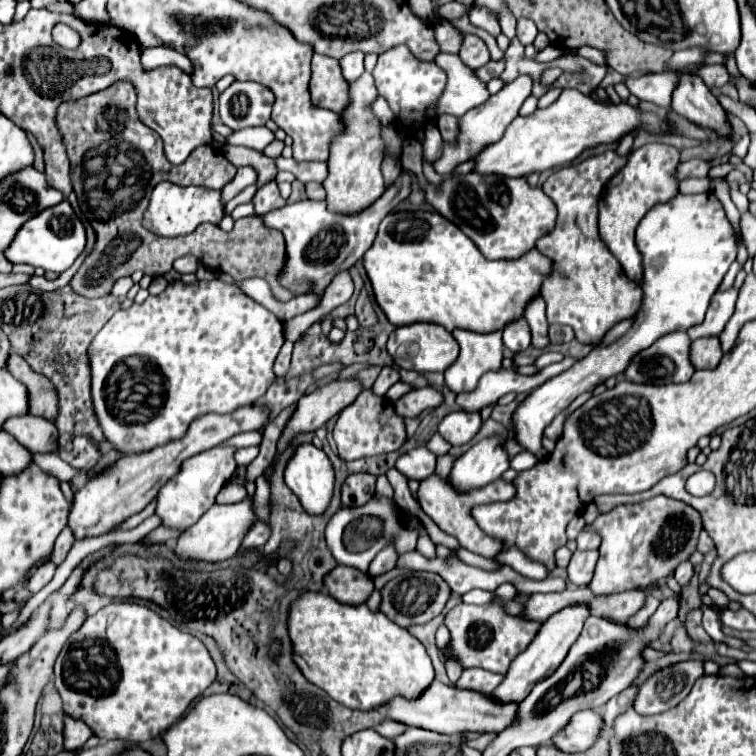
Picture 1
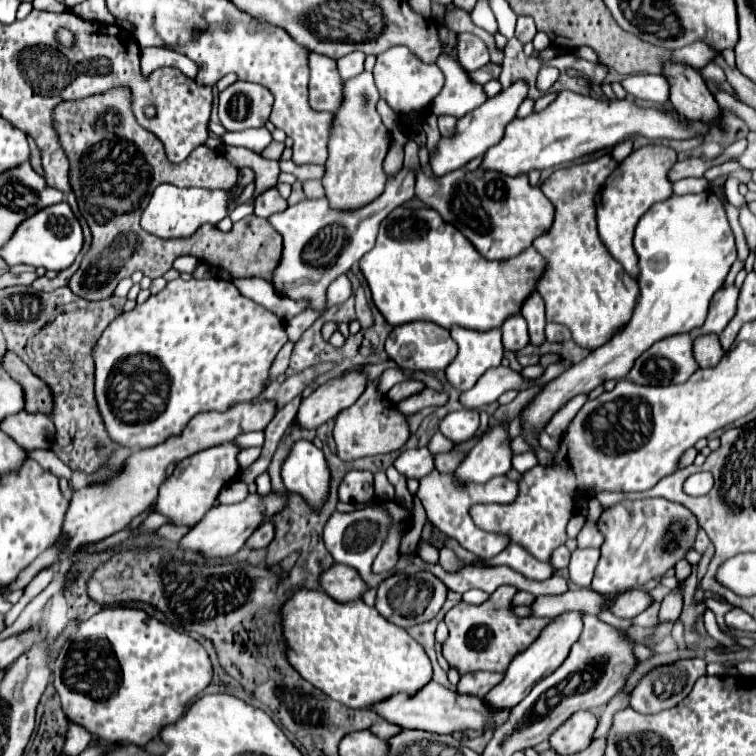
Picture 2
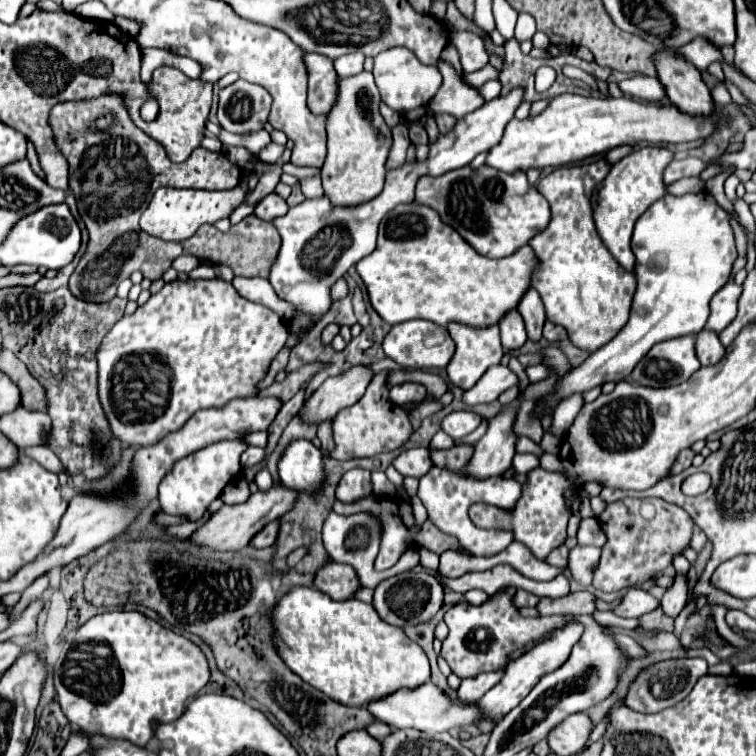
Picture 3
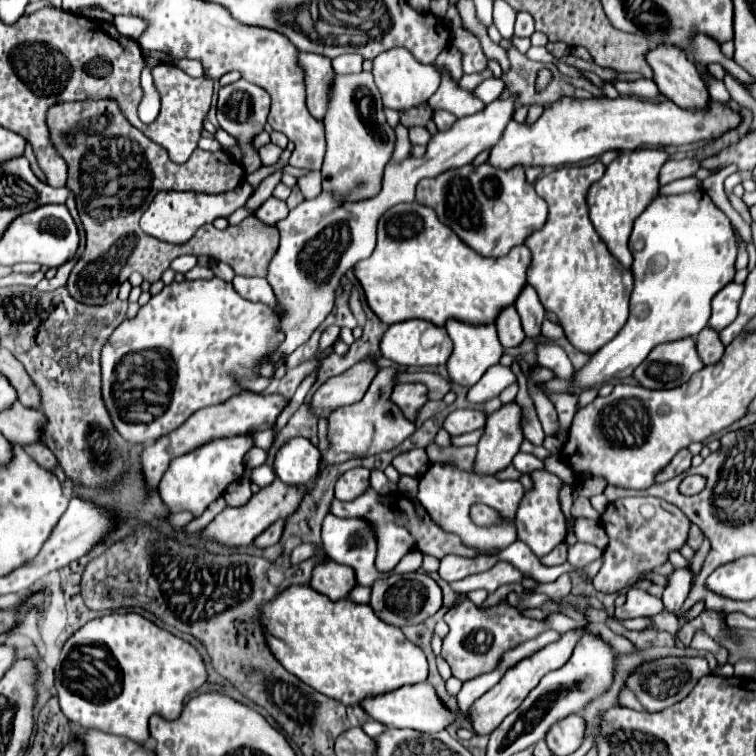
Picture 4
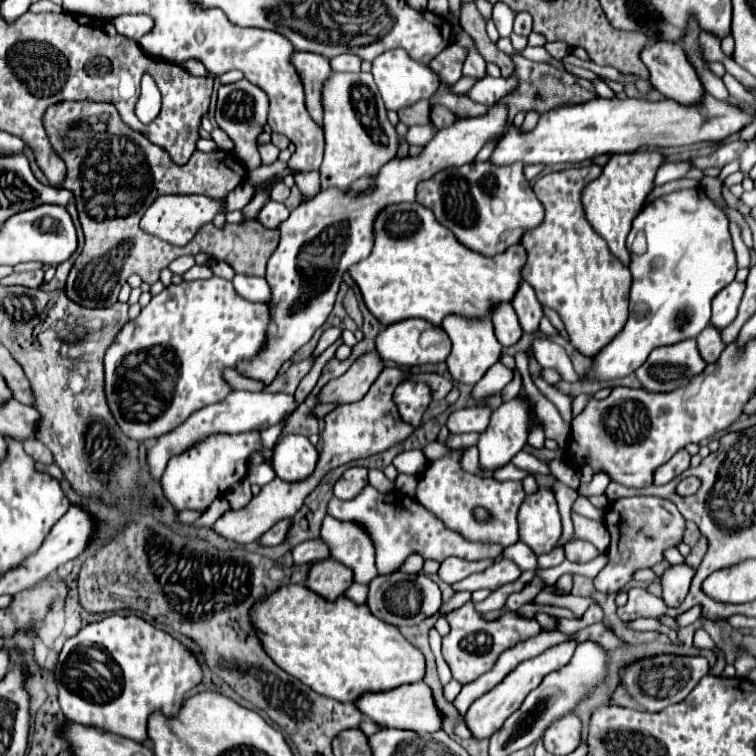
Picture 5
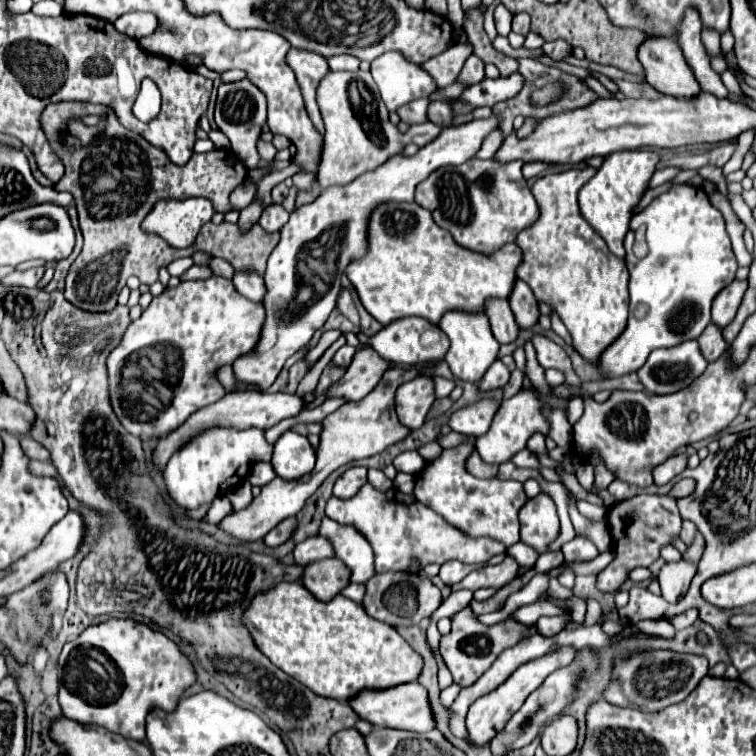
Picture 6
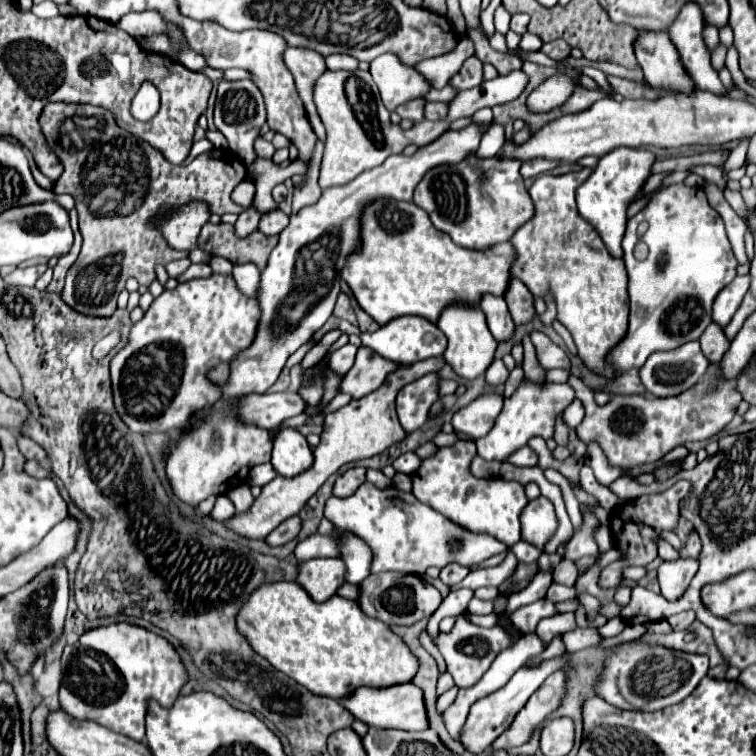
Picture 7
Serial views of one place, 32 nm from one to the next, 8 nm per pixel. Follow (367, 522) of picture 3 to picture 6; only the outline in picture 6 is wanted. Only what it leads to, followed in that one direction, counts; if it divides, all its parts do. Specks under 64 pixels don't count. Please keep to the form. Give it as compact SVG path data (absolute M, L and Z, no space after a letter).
M324 518L320 536L330 540L334 556L352 570L352 582L366 584L376 574L372 546L354 526L342 526L330 518Z

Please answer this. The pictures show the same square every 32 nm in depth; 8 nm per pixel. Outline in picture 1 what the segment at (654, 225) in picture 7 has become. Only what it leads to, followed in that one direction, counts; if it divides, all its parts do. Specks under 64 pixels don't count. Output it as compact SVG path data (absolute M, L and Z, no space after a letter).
M714 192L694 196L678 194L670 202L654 206L642 218L640 230L636 228L636 244L644 256L644 278L640 284L644 298L632 330L628 330L610 346L594 348L570 370L534 388L512 414L514 440L524 450L536 454L540 460L544 460L548 454L542 448L544 428L560 412L564 412L576 396L582 392L592 392L610 376L622 374L636 352L648 348L668 332L686 330L694 324L700 324L704 320L712 294L718 290L718 284L722 282L730 264L736 260L734 230Z

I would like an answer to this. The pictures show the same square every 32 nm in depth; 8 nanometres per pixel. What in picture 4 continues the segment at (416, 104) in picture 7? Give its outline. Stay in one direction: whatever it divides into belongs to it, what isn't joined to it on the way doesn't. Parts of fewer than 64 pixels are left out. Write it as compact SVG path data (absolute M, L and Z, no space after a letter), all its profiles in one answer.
M422 104L422 106L400 112L400 122L408 128L410 126L424 126L430 118L432 118L432 110L430 110L428 104Z

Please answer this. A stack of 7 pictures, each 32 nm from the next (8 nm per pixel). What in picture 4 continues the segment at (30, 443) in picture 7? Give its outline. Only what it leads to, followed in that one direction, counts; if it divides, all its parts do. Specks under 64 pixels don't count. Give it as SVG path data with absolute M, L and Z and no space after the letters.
M32 444L32 446L26 446L24 448L42 468L46 468L46 470L54 470L58 464L54 464L54 454L52 454L52 450L48 450L44 444Z

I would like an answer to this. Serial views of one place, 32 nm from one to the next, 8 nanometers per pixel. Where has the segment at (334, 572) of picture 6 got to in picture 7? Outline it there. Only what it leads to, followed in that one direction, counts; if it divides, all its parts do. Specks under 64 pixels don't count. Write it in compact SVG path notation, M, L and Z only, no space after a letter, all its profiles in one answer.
M316 558L300 564L298 584L312 596L316 602L330 600L338 588L346 582L346 568L340 558Z

